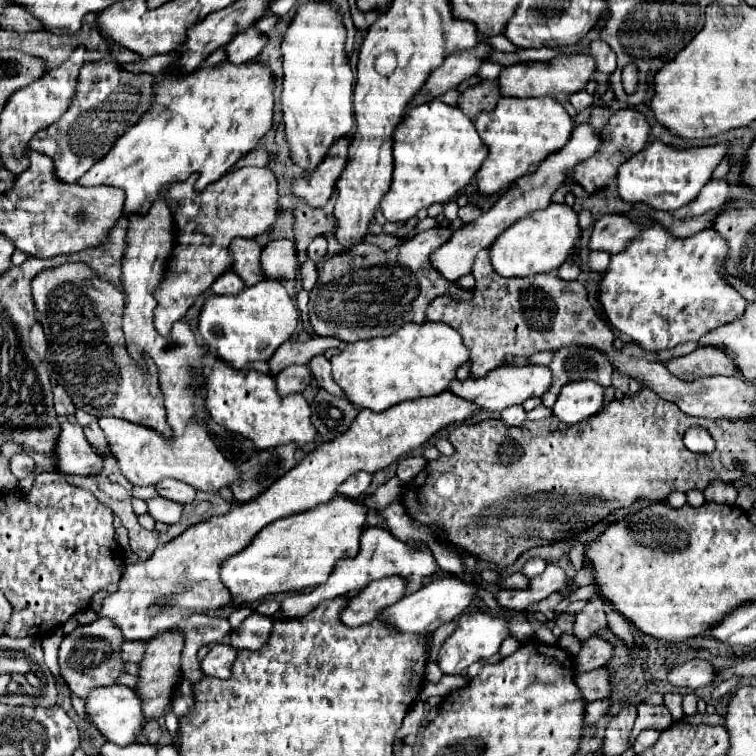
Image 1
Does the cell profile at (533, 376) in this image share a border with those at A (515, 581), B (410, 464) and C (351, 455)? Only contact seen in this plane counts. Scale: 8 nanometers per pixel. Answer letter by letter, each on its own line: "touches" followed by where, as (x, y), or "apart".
A: apart
B: apart
C: touches (464, 399)

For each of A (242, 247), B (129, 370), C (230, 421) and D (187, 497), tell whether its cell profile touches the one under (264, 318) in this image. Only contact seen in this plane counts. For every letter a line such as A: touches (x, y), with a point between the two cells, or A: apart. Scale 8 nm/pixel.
A: touches (255, 283)
B: apart
C: touches (229, 364)
D: apart

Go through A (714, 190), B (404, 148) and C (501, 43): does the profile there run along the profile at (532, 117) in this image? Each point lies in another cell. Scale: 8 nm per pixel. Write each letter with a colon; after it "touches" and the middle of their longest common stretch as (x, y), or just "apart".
A: apart
B: touches (484, 145)
C: apart

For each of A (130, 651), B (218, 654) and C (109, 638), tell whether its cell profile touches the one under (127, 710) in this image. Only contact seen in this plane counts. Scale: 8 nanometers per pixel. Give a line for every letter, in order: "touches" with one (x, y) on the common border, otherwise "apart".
A: apart
B: apart
C: touches (97, 687)

